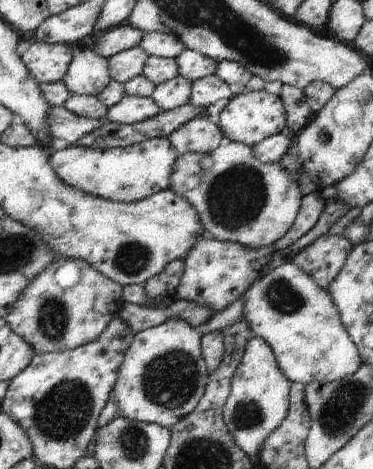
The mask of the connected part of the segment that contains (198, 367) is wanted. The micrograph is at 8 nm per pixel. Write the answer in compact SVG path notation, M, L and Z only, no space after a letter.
M178 318L135 334L110 395L119 414L165 429L187 417L201 401L210 375L202 355L202 337L197 326Z

